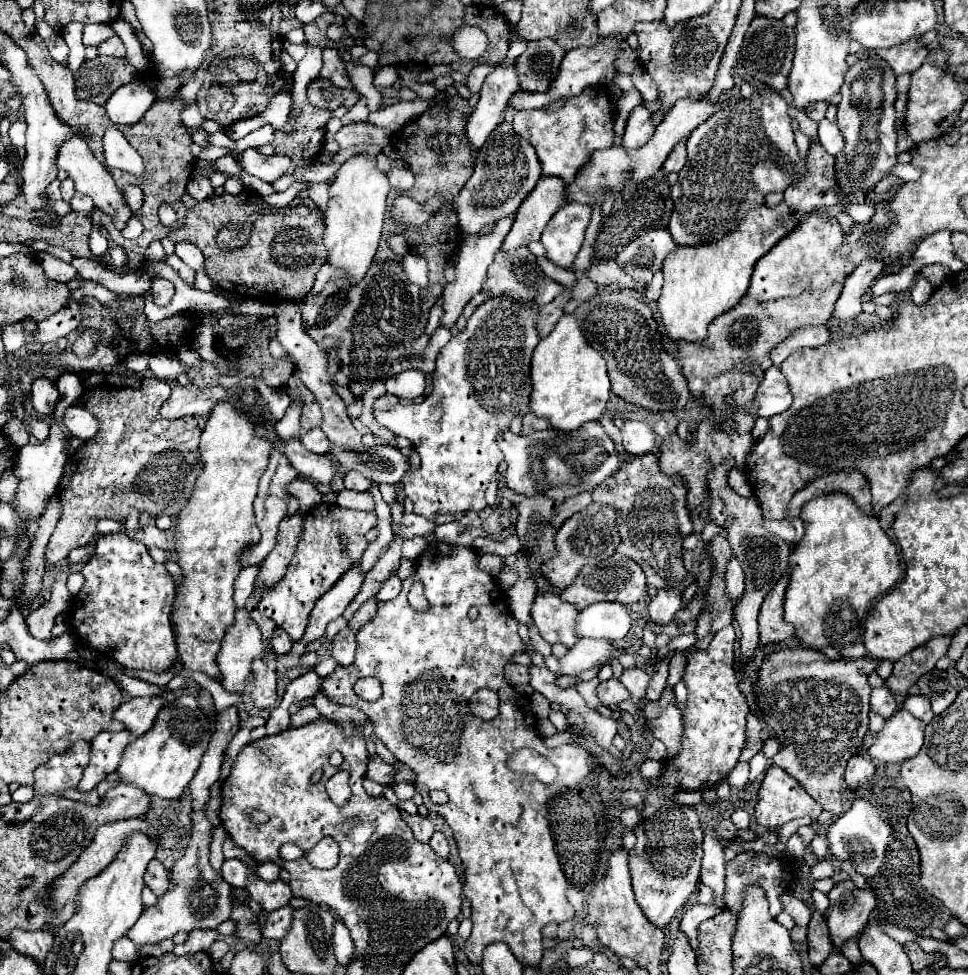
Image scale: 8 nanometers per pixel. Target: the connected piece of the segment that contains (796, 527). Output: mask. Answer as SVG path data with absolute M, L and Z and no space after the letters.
M800 517L792 519L792 521L768 521L768 519L762 519L762 525L778 535L780 539L786 539L788 543L792 543L792 539L800 539L804 535L804 525L800 521Z

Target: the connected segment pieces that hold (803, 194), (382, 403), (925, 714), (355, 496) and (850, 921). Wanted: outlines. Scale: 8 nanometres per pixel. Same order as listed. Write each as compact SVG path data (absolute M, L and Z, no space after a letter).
M810 139L806 175L784 191L784 201L792 205L796 217L810 213L818 207L836 205L846 197L836 181L836 157L828 155L818 139Z
M384 393L384 395L380 395L380 397L374 401L373 408L382 409L382 411L388 411L388 409L392 409L396 403L400 403L400 399L398 399L396 395Z
M910 695L904 703L904 709L910 711L914 717L922 719L924 723L930 723L934 717L934 713L930 709L930 701L924 695Z
M348 489L338 492L336 504L352 510L373 511L374 509L374 501L371 493L356 492Z
M840 881L828 893L830 907L824 915L830 937L834 941L836 951L840 951L842 943L858 937L868 925L868 917L876 907L876 897L870 887L858 889L852 881Z

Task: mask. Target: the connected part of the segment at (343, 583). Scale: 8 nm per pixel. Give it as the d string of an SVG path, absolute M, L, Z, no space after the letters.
M354 565L348 573L344 573L344 577L314 605L305 631L306 644L318 641L324 635L326 625L332 619L340 617L344 613L344 609L348 607L348 603L356 597L356 593L362 587L362 581L364 581L358 567L360 565Z

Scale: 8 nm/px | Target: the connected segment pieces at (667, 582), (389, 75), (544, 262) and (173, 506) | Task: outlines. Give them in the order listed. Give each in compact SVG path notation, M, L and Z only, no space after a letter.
M658 453L630 457L612 477L608 477L608 481L592 491L592 501L610 505L616 511L616 525L622 539L616 551L632 557L644 569L650 587L670 589L680 585L682 577L686 577L682 565L682 541L692 533L694 525L686 503L688 485L676 473L662 473L658 459Z
M384 66L374 73L373 84L377 88L388 88L391 87L398 78L397 69L394 66Z
M544 257L539 258L538 264L546 275L565 287L572 288L576 284L577 278L572 270L562 269Z
M144 377L140 389L132 387L112 387L112 385L98 385L92 389L84 389L82 397L78 399L82 407L90 409L100 423L98 433L88 439L78 453L72 453L66 461L64 475L58 485L58 497L62 503L62 513L56 531L50 537L46 547L44 559L48 563L58 563L66 559L66 555L76 549L96 541L96 521L98 519L120 519L128 517L130 509L138 509L140 513L146 511L150 515L178 515L184 507L184 501L192 495L196 477L200 475L200 465L196 461L198 443L202 429L192 425L194 417L182 417L176 420L162 419L158 409L171 395L171 387L160 379Z

